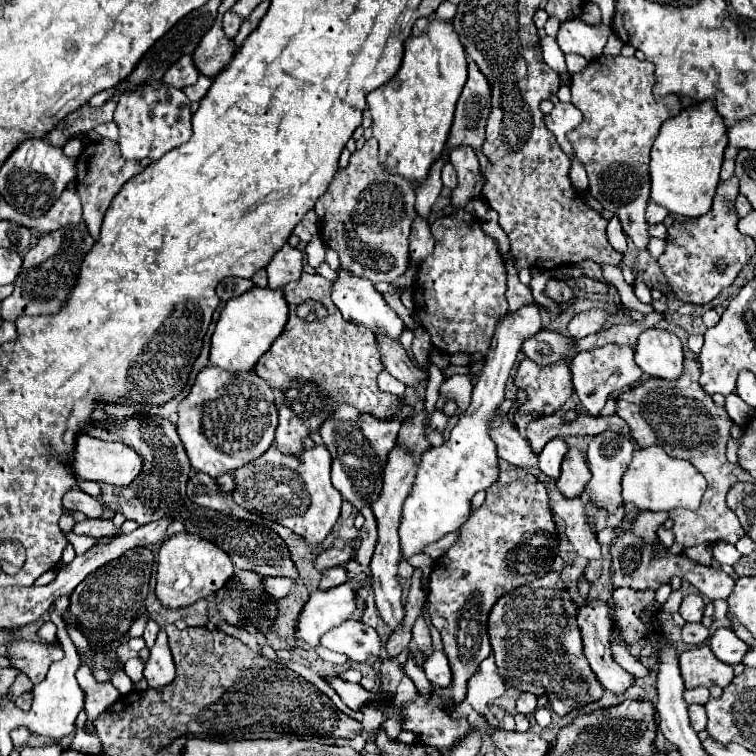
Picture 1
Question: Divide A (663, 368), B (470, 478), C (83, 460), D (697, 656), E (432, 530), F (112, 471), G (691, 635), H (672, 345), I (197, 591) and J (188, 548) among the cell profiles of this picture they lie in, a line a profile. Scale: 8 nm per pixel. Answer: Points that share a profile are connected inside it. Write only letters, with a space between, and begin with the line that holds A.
A H
B E
C F
D
G
I J

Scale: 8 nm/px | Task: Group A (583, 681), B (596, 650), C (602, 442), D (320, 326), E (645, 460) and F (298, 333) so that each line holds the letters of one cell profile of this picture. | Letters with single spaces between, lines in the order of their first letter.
A
B
C
D F
E

